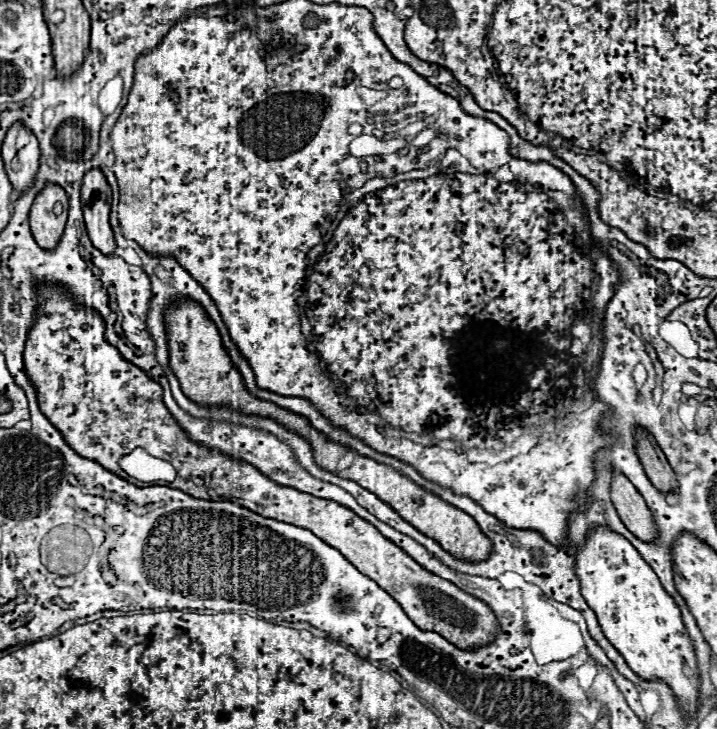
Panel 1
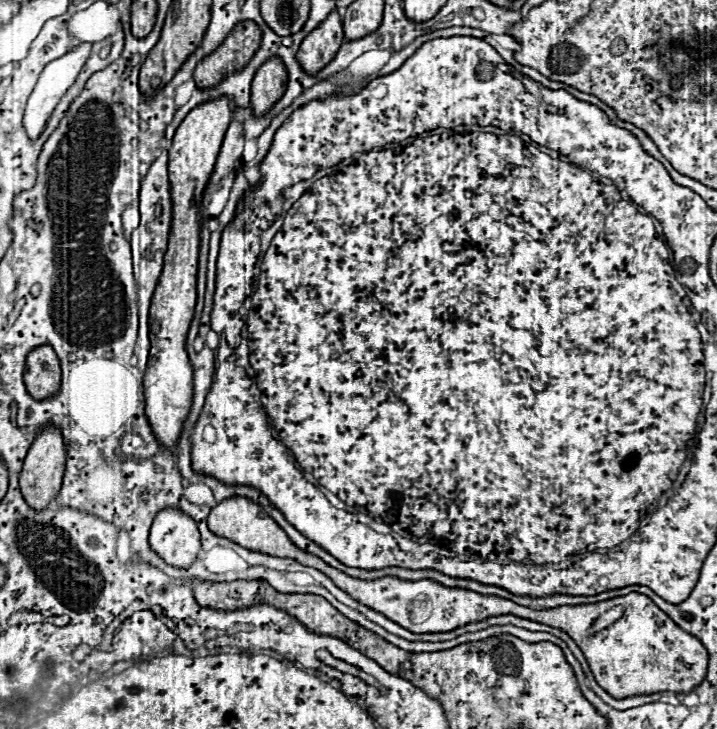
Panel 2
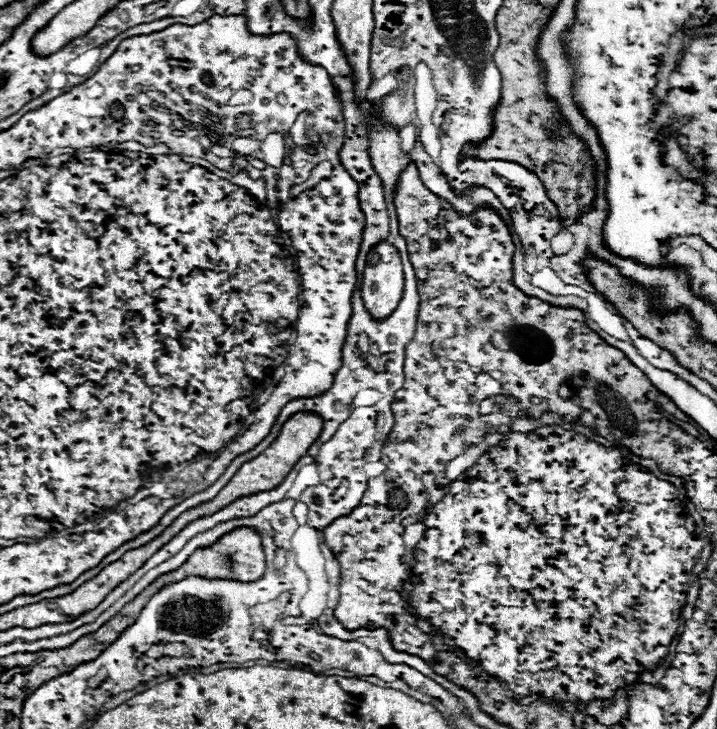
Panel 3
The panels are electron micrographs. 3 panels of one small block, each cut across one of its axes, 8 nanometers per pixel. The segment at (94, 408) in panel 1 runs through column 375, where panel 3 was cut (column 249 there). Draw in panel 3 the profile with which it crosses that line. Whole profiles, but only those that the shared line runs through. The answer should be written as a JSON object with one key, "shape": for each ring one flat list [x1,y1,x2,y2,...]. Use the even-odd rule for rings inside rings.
{"shape":[[236,528,228,534,224,534,222,538,218,538,212,546,206,546,206,548,198,548,180,568,176,568,174,572,168,572,168,574,162,574,158,576,148,588,144,588,132,602,128,602,122,612,118,612,114,618,110,618,104,626,100,628,116,628,116,632,124,632,124,628,128,628,128,624,134,624,136,616,140,614,140,610,144,608,144,604,150,600,150,596,160,590,164,584,170,584,170,582,176,582,176,580,182,580,186,576,206,576,206,578,236,578,236,580,244,580,244,582,250,582,250,580,258,580,262,574,264,574,264,568,266,568,266,562,264,562,264,550,262,550,262,538,260,534,254,530,254,528]]}

